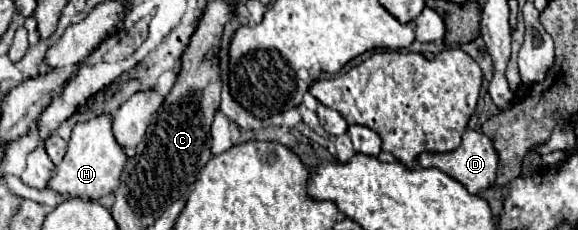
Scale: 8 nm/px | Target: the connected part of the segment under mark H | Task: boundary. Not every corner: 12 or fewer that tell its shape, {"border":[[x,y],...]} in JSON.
{"border":[[112,117],[74,125],[48,187],[96,201],[128,157]]}

